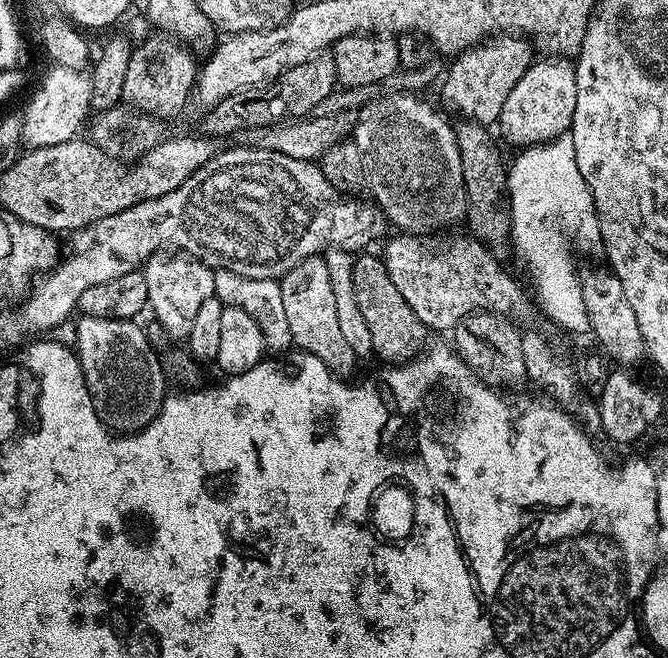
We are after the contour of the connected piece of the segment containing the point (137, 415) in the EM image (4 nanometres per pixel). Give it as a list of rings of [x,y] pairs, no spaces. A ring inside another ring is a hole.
[[[81,315],[79,319],[76,324],[76,340],[80,343],[78,359],[96,417],[116,434],[135,434],[151,426],[164,406],[170,384],[164,381],[164,368],[147,334],[140,332],[132,318],[110,320]]]

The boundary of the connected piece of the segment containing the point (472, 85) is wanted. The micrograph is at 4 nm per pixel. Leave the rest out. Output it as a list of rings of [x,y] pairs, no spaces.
[[[503,39],[476,45],[451,61],[448,68],[450,77],[447,83],[447,103],[450,102],[451,108],[461,119],[491,126],[495,118],[498,118],[500,107],[510,90],[529,70],[526,54],[517,43]]]

